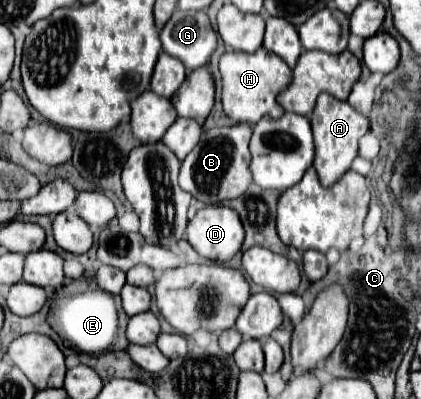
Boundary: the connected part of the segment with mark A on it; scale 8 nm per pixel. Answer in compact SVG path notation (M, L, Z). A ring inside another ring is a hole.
M321 93L311 113L311 127L315 137L315 163L319 181L323 187L331 187L345 171L349 171L357 157L357 143L369 131L369 121L357 113L347 101L339 101L329 93Z

